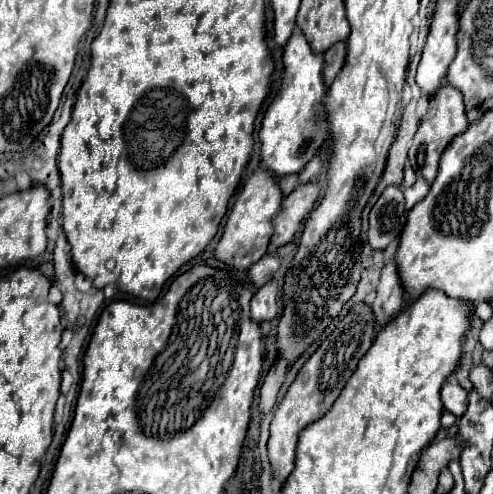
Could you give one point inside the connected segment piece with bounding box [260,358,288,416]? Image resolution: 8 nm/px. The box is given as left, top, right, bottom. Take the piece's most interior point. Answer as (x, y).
(274, 378)

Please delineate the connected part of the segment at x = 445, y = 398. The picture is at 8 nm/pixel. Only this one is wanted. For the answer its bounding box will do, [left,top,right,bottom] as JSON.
[442,382,468,418]

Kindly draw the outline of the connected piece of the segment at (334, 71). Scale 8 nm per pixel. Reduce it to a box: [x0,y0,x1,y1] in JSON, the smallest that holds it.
[324,42,346,86]

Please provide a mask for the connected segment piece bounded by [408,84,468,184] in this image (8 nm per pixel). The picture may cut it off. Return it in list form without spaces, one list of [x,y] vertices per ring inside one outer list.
[[[444,84],[436,90],[436,94],[430,98],[430,106],[428,112],[424,114],[424,118],[418,124],[418,130],[414,134],[412,146],[408,150],[408,162],[410,166],[430,184],[436,178],[438,172],[438,160],[440,160],[440,152],[444,150],[444,146],[448,146],[448,142],[464,132],[464,128],[468,126],[466,114],[464,114],[464,104],[462,104],[462,96],[456,88],[452,88],[450,84]]]

